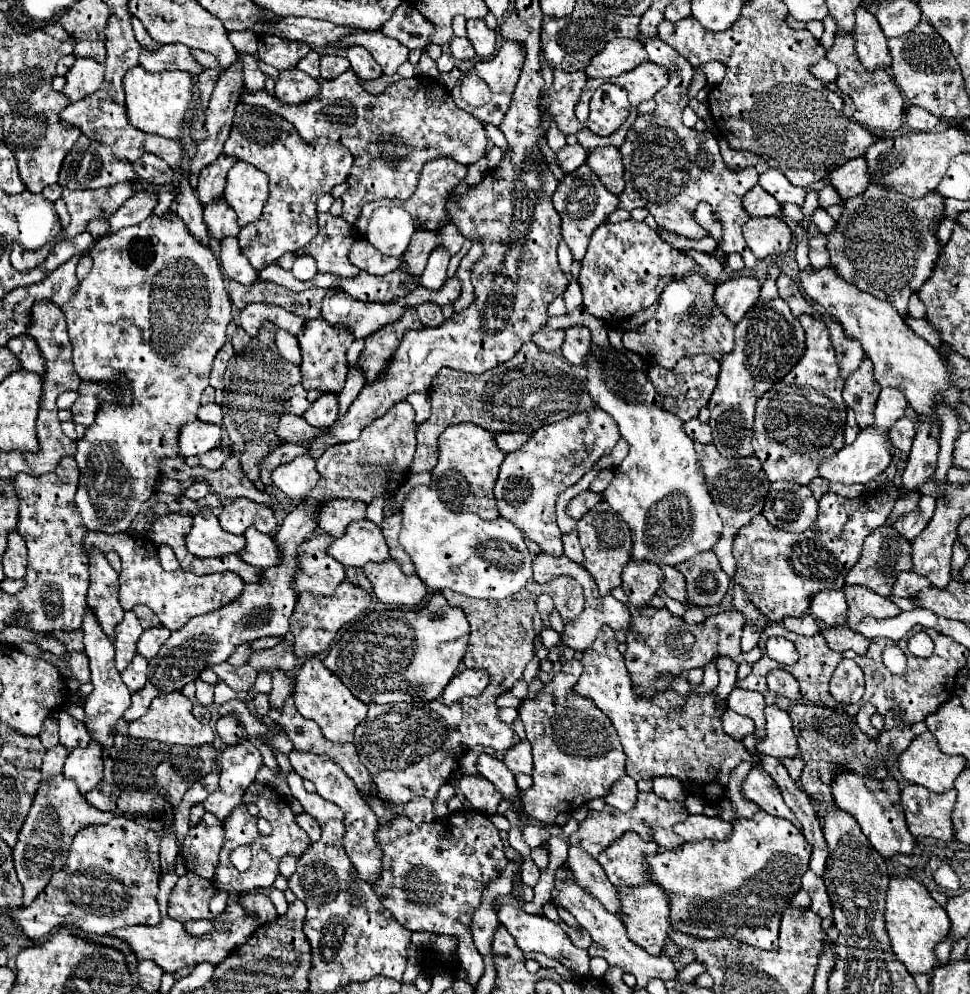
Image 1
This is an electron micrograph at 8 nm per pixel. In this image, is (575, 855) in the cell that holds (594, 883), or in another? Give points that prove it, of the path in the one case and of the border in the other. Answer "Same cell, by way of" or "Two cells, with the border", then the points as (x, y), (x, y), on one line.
Same cell, by way of (593, 883)

